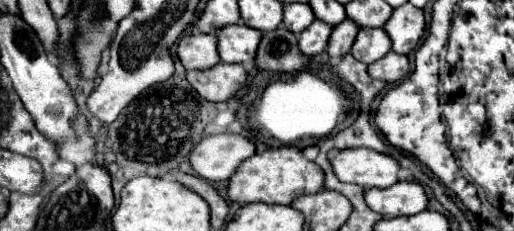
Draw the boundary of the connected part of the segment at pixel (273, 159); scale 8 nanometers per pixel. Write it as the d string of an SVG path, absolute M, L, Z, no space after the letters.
M282 146L278 150L266 150L262 154L254 154L248 160L244 160L230 178L228 198L232 202L238 202L240 206L252 202L288 206L296 196L316 194L320 192L322 186L324 186L324 174L320 172L320 168L316 168L316 164L306 160L300 148Z

